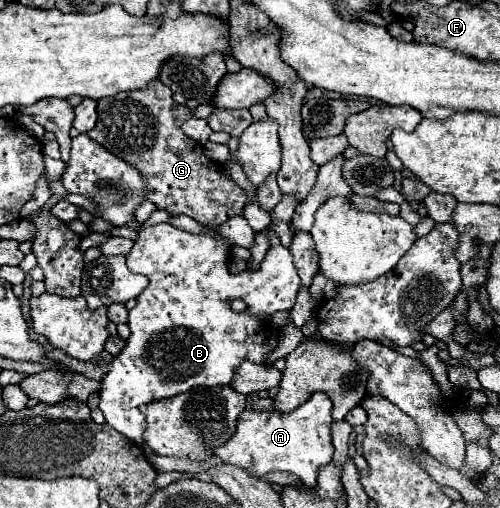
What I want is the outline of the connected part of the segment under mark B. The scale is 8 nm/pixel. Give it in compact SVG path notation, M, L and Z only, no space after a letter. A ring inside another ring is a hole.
M155 224L139 232L139 240L127 256L127 268L145 274L149 286L137 296L135 308L129 310L131 336L127 338L127 346L111 360L99 388L99 408L107 424L133 442L143 444L145 430L145 416L137 406L177 396L195 386L227 386L243 360L265 364L271 354L267 344L271 328L267 328L265 318L277 310L291 310L301 286L291 252L285 246L269 248L257 272L233 274L227 260L227 244L209 234L191 234L171 224ZM233 298L241 298L247 304L247 310L233 312L229 308L229 300Z

